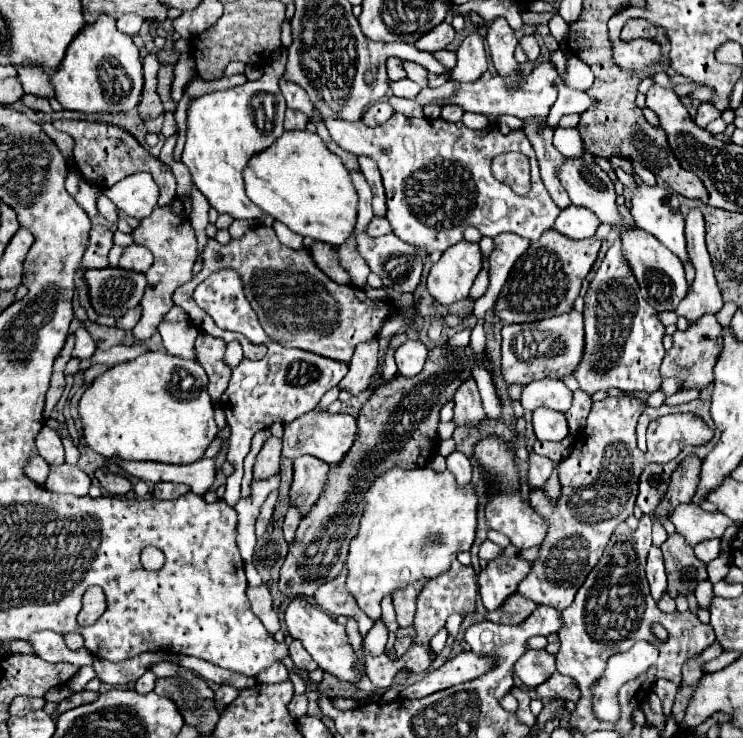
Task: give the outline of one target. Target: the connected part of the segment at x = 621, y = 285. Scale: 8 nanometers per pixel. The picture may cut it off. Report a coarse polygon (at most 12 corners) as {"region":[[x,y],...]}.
{"region":[[619,240],[585,294],[587,394],[661,386],[663,324]]}

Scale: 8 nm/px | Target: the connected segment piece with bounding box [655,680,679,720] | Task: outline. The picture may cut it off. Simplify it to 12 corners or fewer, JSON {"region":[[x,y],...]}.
{"region":[[669,680],[655,684],[655,694],[663,702],[665,720],[671,714],[679,686]]}

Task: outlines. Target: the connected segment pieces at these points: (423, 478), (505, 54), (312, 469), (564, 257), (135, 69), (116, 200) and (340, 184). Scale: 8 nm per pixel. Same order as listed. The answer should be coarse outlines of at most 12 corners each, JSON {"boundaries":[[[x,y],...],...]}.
{"boundaries":[[[393,468],[365,492],[345,588],[373,620],[469,550],[477,496]],[[503,16],[487,26],[485,40],[497,72],[519,78],[513,52],[517,32]],[[315,456],[293,460],[289,503],[303,516],[317,502],[329,464]],[[547,230],[517,260],[493,314],[535,322],[573,310],[597,238]],[[101,14],[49,72],[67,110],[127,112],[143,90],[129,34]],[[147,172],[125,176],[105,196],[127,216],[145,218],[159,188]],[[307,130],[243,168],[249,200],[301,236],[355,228],[349,170]]]}

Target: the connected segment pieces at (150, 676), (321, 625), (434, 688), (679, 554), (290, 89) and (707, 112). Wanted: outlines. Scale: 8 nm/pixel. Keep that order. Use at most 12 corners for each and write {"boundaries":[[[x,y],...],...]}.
{"boundaries":[[[145,672],[137,680],[135,690],[147,694],[153,690],[155,676],[153,672]],[[297,596],[285,626],[329,674],[355,682],[345,626]],[[461,652],[419,682],[403,698],[425,698],[481,676],[493,658]],[[681,534],[661,546],[671,598],[707,578]],[[281,78],[287,108],[313,114],[307,92]],[[701,102],[695,122],[707,126],[721,114],[709,102]]]}

